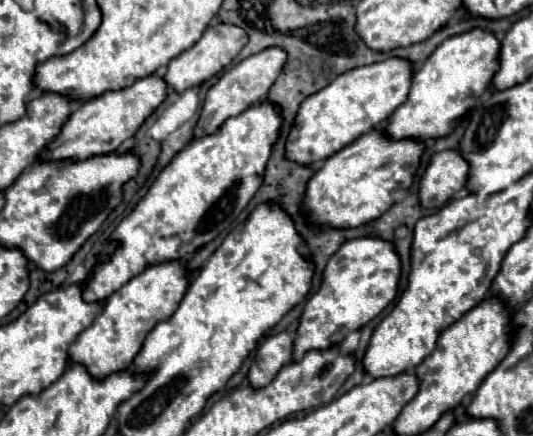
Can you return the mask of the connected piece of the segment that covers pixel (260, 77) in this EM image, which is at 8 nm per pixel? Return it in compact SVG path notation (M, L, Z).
M269 47L269 49L263 49L263 51L243 59L233 69L225 71L205 97L203 111L199 117L199 127L203 129L203 133L217 131L225 119L239 115L243 109L257 103L259 99L265 101L265 95L269 93L269 87L275 83L275 79L281 75L285 61L287 61L287 51L283 47Z

